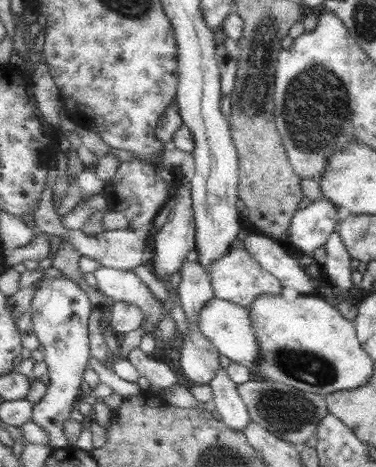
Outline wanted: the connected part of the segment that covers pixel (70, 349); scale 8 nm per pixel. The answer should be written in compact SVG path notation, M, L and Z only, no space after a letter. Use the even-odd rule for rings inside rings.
M64 275L61 278L43 278L32 300L31 314L34 332L44 346L43 354L50 375L50 384L44 399L36 402L32 421L44 428L50 436L52 447L65 448L69 438L65 434L66 421L71 419L72 405L82 395L85 385L84 371L89 368L93 354L90 349L89 321L96 306L89 294L77 282Z

